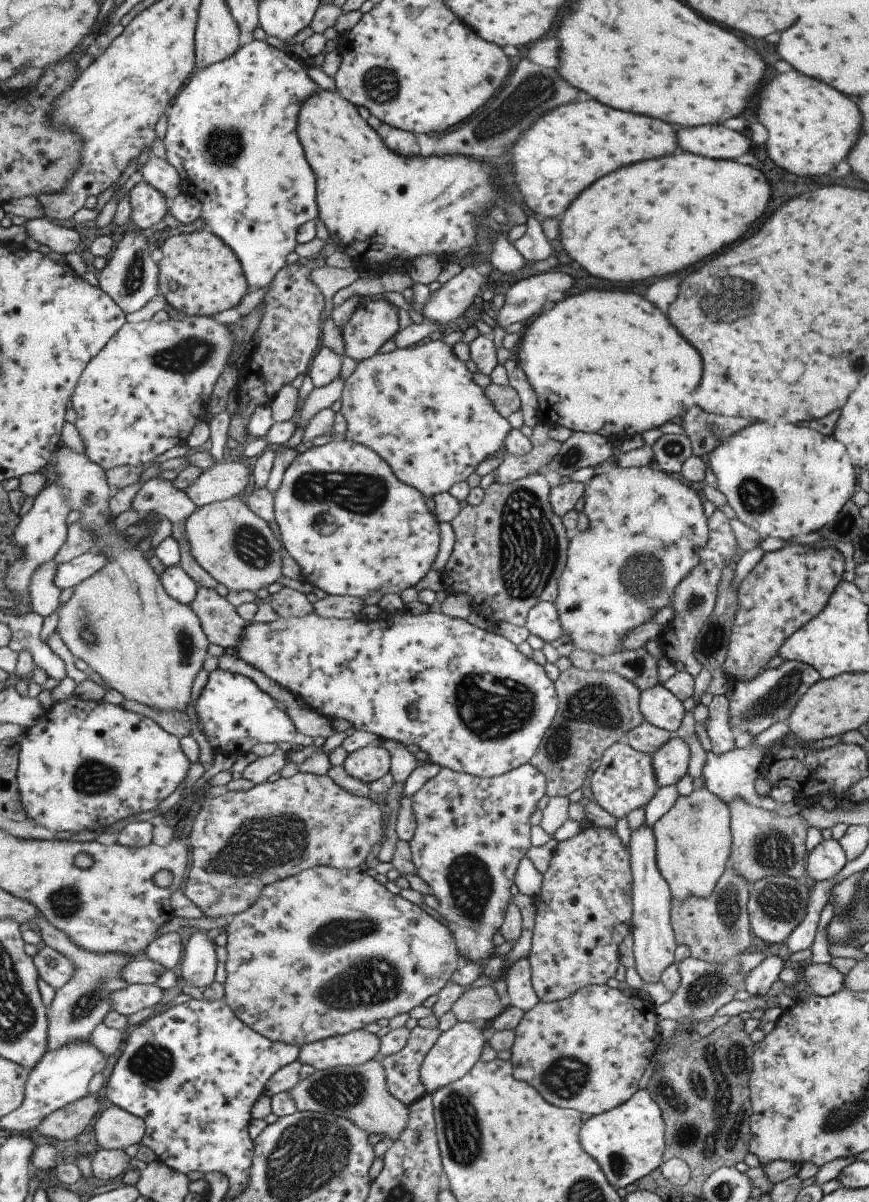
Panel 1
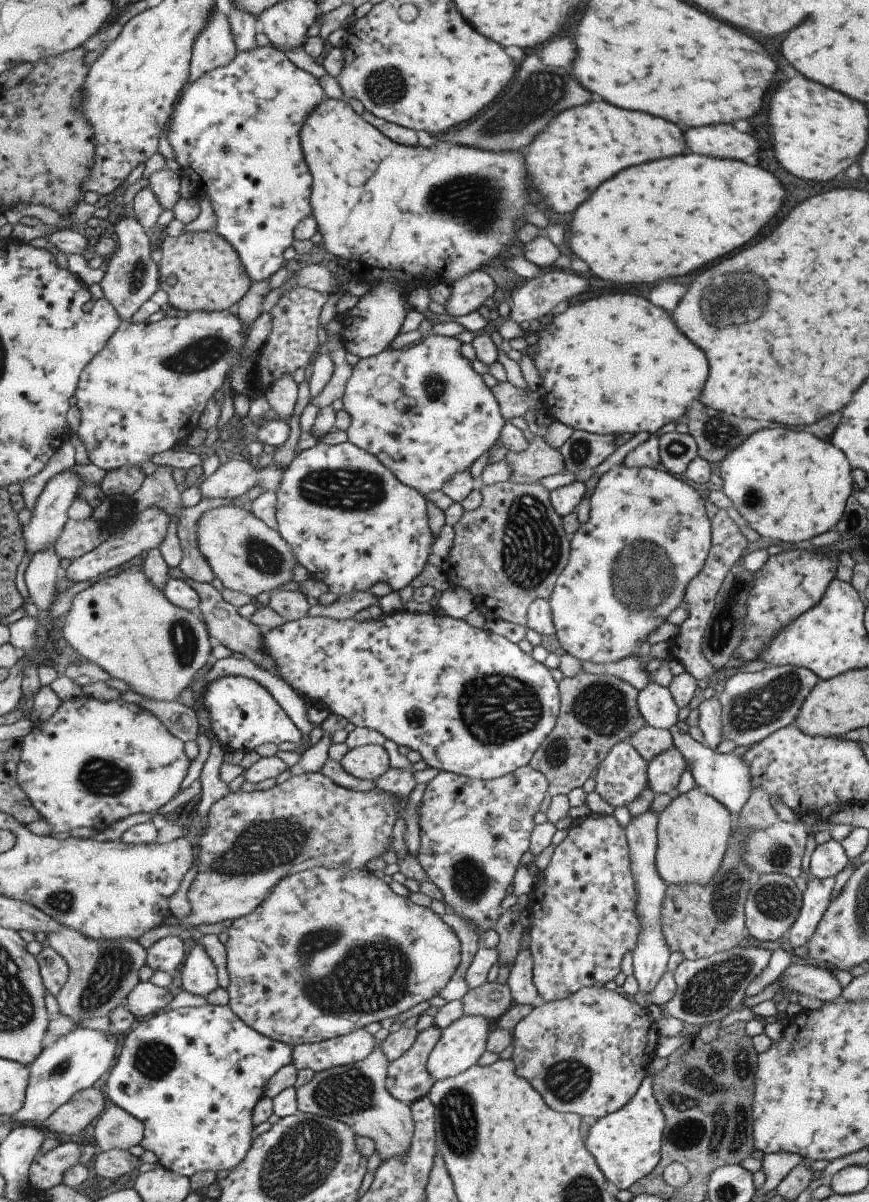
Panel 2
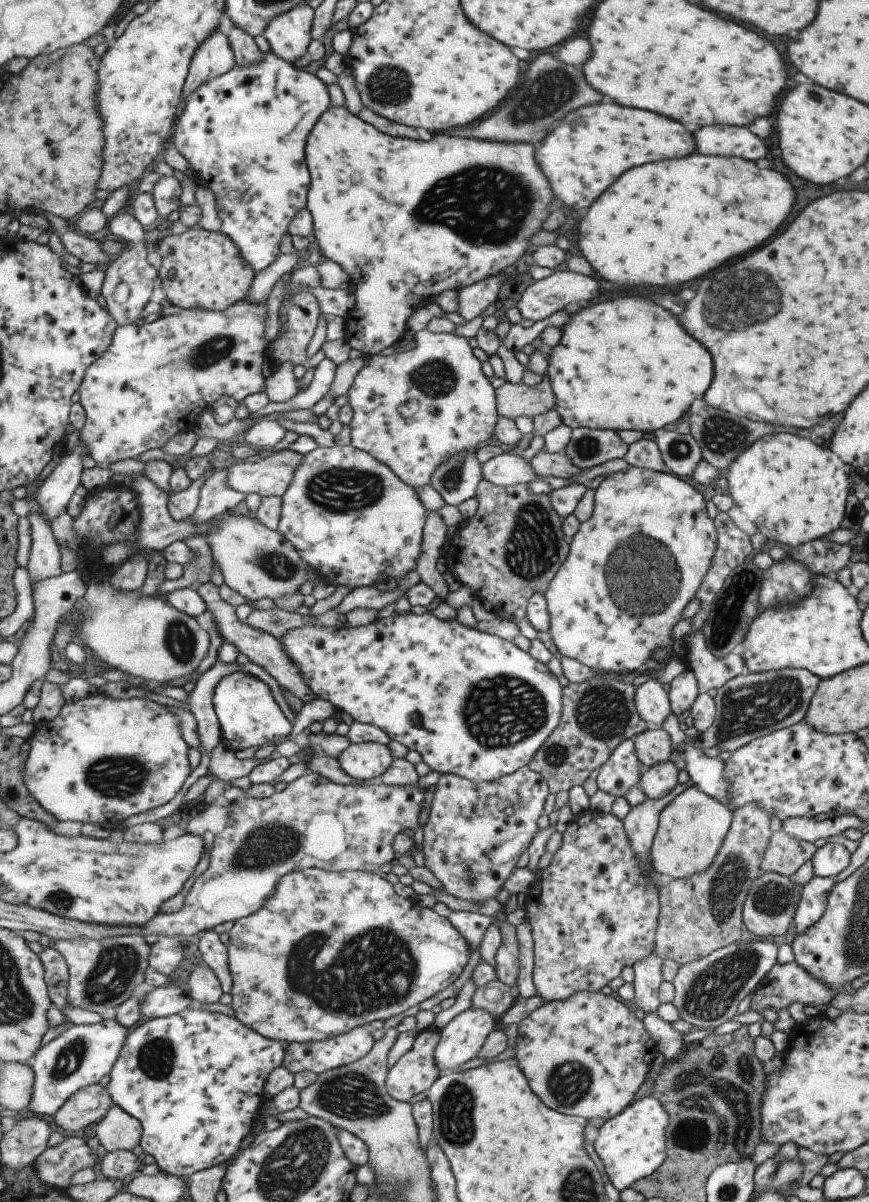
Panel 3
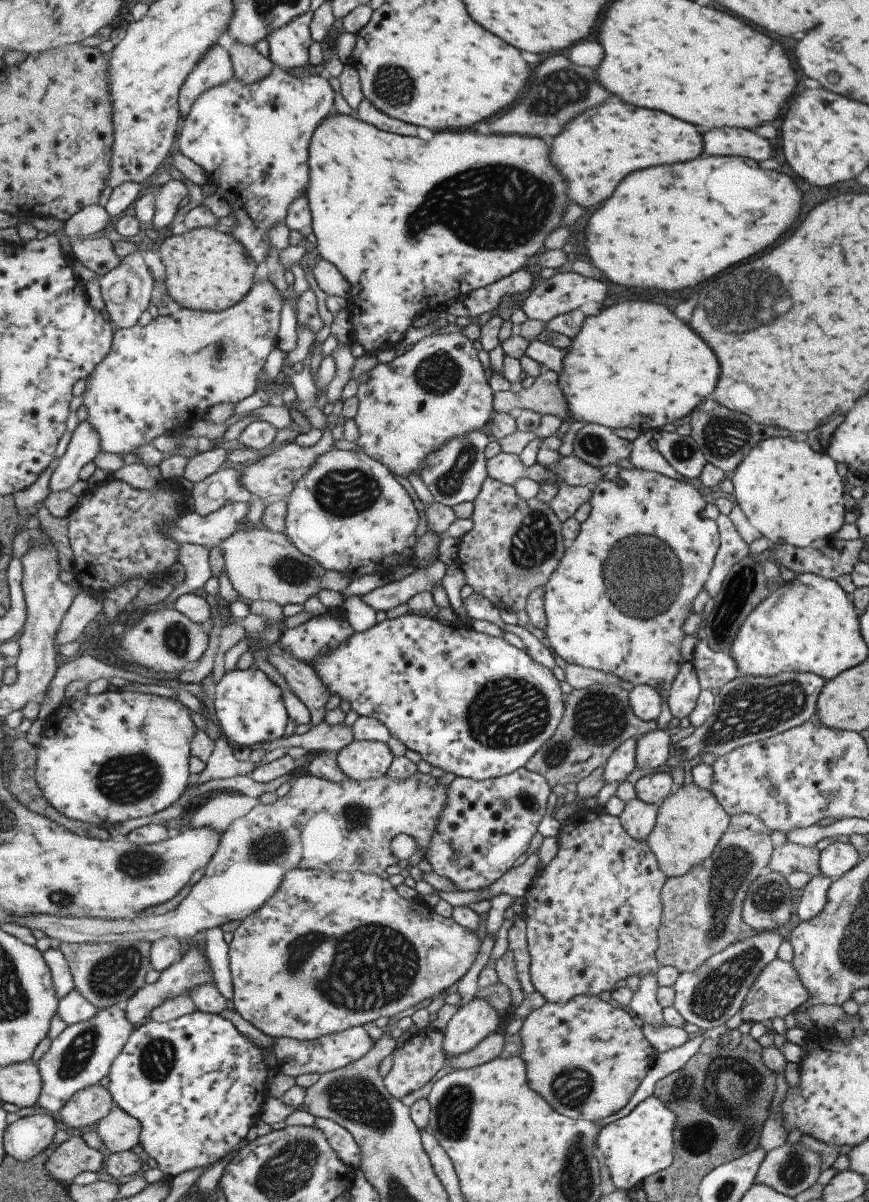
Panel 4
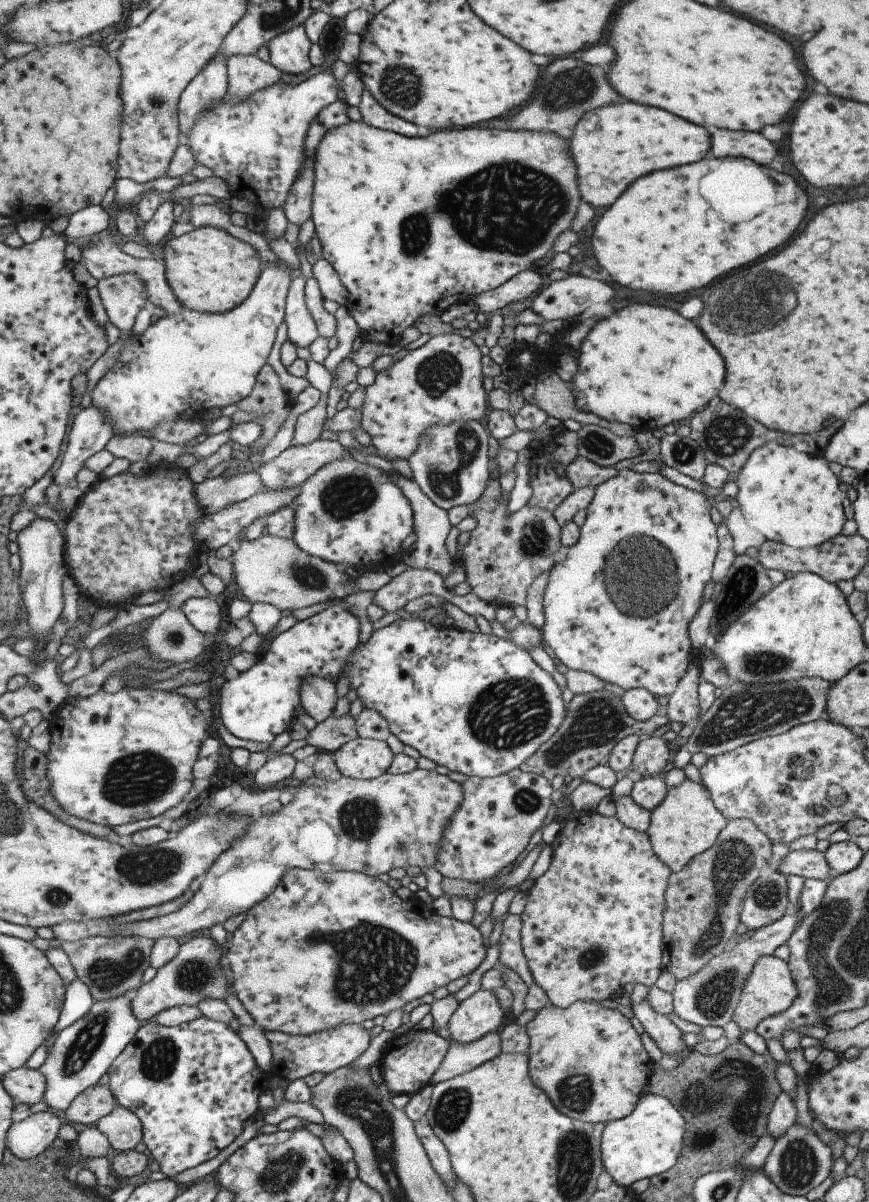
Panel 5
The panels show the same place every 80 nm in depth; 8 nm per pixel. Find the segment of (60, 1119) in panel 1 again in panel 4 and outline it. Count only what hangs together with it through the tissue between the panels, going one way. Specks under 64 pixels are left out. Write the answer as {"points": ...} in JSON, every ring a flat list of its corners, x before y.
{"points":[[93,1085,79,1091,62,1108,60,1116,69,1128,87,1128,109,1116,115,1105,114,1096,109,1088]]}

